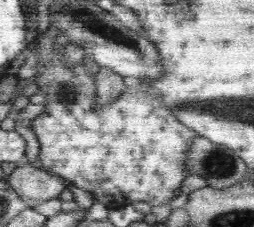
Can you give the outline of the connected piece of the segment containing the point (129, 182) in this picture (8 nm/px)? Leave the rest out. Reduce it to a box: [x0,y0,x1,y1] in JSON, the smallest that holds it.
[26,19,200,210]

